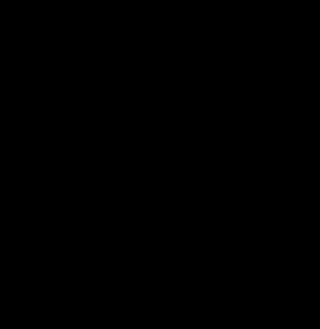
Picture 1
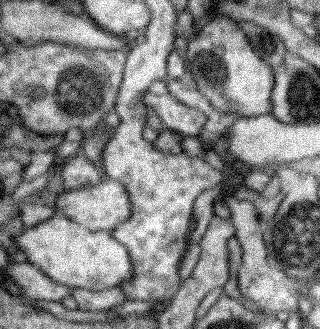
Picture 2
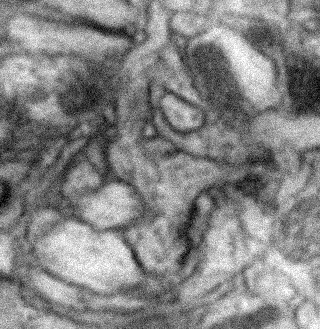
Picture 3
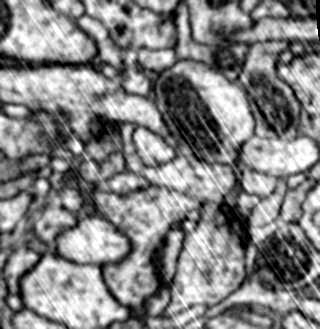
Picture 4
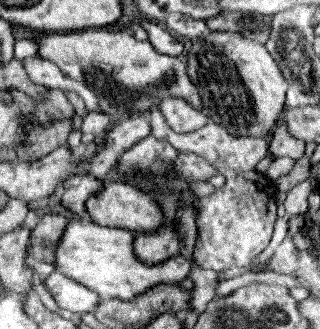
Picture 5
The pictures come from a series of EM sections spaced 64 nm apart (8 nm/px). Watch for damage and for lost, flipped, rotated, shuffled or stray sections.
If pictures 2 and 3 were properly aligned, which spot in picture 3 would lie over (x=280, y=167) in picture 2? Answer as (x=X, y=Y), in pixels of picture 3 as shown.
(x=282, y=161)

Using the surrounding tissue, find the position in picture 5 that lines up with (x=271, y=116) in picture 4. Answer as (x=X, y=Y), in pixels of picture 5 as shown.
(x=301, y=86)

